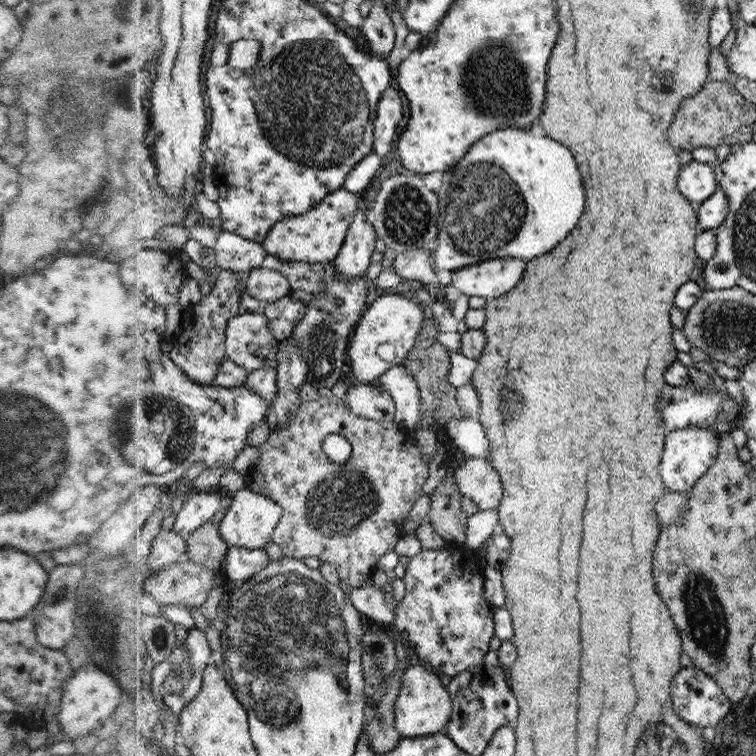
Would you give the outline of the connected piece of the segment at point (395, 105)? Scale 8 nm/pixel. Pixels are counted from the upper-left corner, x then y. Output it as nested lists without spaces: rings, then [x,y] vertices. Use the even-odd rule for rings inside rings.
[[[394,88],[385,90],[376,118],[375,152],[381,157],[385,157],[392,150],[392,142],[394,136],[397,136],[396,130],[402,118],[404,118],[404,108],[398,92]]]

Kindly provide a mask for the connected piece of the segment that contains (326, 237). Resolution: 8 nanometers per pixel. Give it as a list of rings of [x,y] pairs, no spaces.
[[[348,189],[336,190],[326,197],[312,212],[295,217],[286,217],[271,230],[264,246],[269,254],[287,261],[327,263],[335,261],[347,241],[352,223],[360,208],[356,193]]]

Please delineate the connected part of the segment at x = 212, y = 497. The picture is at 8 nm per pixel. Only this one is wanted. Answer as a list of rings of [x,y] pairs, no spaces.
[[[195,491],[192,497],[185,500],[183,509],[177,515],[174,530],[189,537],[202,526],[208,525],[223,510],[222,502],[224,497],[219,493]]]

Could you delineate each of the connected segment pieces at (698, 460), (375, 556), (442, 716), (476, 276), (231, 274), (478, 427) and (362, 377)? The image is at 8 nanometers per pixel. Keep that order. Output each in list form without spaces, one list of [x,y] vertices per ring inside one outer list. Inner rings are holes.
[[[690,426],[684,430],[667,433],[666,448],[663,449],[662,478],[668,492],[684,492],[693,488],[700,477],[716,462],[716,436],[704,426]]]
[[[338,396],[304,398],[300,413],[290,421],[290,425],[286,429],[272,430],[266,443],[259,447],[259,465],[249,475],[248,482],[248,488],[273,498],[285,509],[283,522],[273,539],[284,551],[284,556],[298,559],[316,557],[323,562],[330,561],[339,568],[343,582],[350,589],[369,585],[380,558],[394,551],[403,535],[400,524],[405,522],[412,510],[412,496],[416,502],[424,495],[422,484],[427,482],[428,468],[414,441],[414,432],[400,430],[393,421],[356,416],[348,408],[348,402]],[[331,434],[344,435],[350,439],[354,445],[354,456],[350,462],[340,464],[326,454],[324,441]]]
[[[413,663],[401,677],[401,687],[394,705],[396,730],[404,737],[444,732],[452,716],[451,692],[425,665]]]
[[[490,258],[451,273],[452,290],[487,299],[498,298],[510,290],[523,278],[527,260],[520,258]]]
[[[220,270],[216,274],[216,285],[204,302],[186,309],[183,330],[172,344],[172,360],[200,384],[213,384],[223,362],[228,359],[227,332],[230,321],[244,314],[242,309],[242,282],[246,275],[234,270]]]
[[[444,418],[444,425],[446,434],[465,457],[488,458],[490,439],[486,437],[486,431],[479,420]]]
[[[380,293],[351,339],[349,360],[352,364],[354,383],[375,384],[374,382],[378,382],[379,378],[392,366],[403,364],[419,338],[424,316],[427,313],[422,303],[407,298],[403,294]]]

